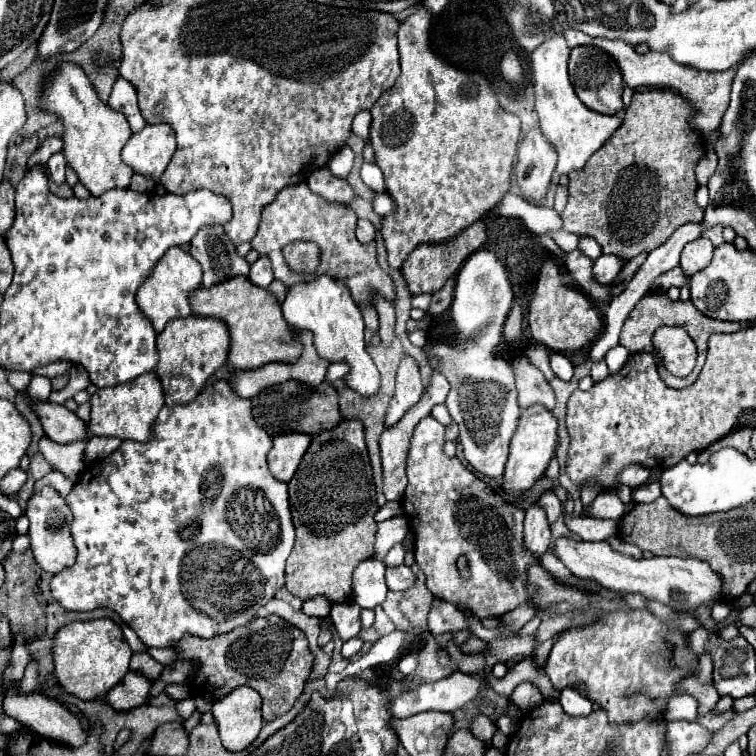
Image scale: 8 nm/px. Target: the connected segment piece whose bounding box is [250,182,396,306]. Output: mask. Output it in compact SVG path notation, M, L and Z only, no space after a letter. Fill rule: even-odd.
M296 184L286 186L278 192L274 202L270 202L266 208L262 208L260 214L260 226L256 236L250 240L252 250L256 250L260 256L270 258L274 268L274 278L280 280L286 288L294 286L294 282L300 282L300 276L318 276L328 274L336 280L342 280L358 306L376 306L376 298L386 298L392 304L396 304L396 288L390 276L380 268L378 256L376 256L376 242L360 244L354 234L356 214L350 208L322 202L322 198L314 192L310 192L308 184ZM294 240L310 240L320 246L322 260L314 274L294 274L288 270L286 260L282 260L282 248L288 242Z

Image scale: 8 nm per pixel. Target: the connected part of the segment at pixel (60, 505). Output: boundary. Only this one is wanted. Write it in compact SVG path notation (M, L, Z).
M44 486L42 490L32 492L30 500L26 502L26 512L24 514L30 520L28 538L30 538L30 548L32 548L36 564L44 572L50 572L50 574L58 574L66 566L72 566L74 558L76 558L74 538L70 536L70 526L72 526L74 516L70 512L70 506L66 506L64 496L60 496L58 490L54 490L52 486Z

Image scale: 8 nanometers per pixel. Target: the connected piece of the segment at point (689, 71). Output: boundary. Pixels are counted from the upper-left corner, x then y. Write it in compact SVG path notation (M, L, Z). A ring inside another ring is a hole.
M568 28L562 32L568 46L582 46L582 44L594 44L602 50L606 50L608 54L612 54L622 70L624 76L624 84L630 88L640 88L640 86L664 86L664 88L674 88L678 90L696 110L696 116L692 120L692 126L700 130L702 136L706 136L708 132L716 130L722 122L722 116L728 108L728 96L730 96L730 86L732 86L732 78L736 74L734 68L726 70L726 72L698 72L696 68L686 68L682 64L676 64L668 54L658 54L658 52L648 52L644 56L636 54L634 46L622 42L622 40L604 40L604 38L590 38L588 34L582 34L574 28Z

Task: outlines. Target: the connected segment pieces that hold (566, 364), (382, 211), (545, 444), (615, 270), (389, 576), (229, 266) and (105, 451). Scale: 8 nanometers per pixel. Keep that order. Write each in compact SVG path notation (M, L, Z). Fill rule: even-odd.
M552 354L550 356L550 366L554 370L554 374L560 380L570 380L572 378L572 364L568 358L564 358L562 354Z
M376 194L372 204L380 216L388 216L390 212L394 212L394 200L390 200L390 194Z
M540 404L530 406L528 412L524 412L520 416L518 428L516 428L512 442L510 442L510 456L508 456L506 472L504 472L504 478L502 478L502 488L508 494L518 494L518 492L528 490L544 474L544 470L546 470L546 466L548 466L550 458L554 456L556 446L558 446L558 434L556 434L558 422L552 416L552 412L546 410Z
M600 256L596 262L594 262L594 278L600 282L600 284L612 284L618 274L622 272L624 268L624 260L618 258L618 256Z
M406 564L396 568L386 568L386 584L390 590L406 592L416 586L416 574Z
M202 228L190 242L190 254L202 266L202 286L210 288L238 274L248 278L250 264L236 254L234 244L222 228Z
M92 436L86 444L86 450L84 450L86 464L90 464L94 460L104 460L110 452L114 452L118 448L118 444L122 444L122 440L118 440L118 438L96 438L96 436Z

